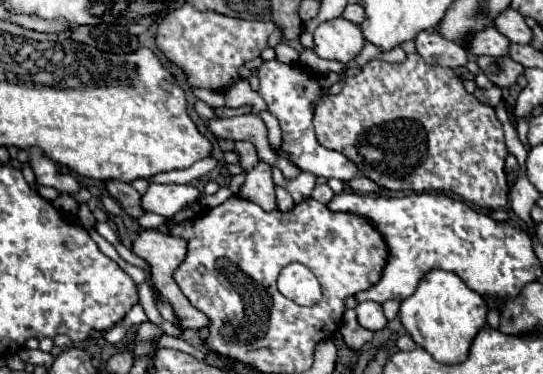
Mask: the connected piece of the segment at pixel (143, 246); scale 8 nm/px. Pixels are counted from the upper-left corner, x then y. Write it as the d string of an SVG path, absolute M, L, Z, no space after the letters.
M144 230L136 240L134 240L134 246L132 246L134 254L138 254L140 258L144 258L150 266L152 266L152 282L156 286L156 292L160 298L164 298L166 302L170 302L174 306L174 312L180 316L182 320L182 328L206 328L210 324L210 318L196 310L188 298L184 298L182 290L178 288L176 280L174 280L174 270L184 262L186 258L186 252L188 252L188 244L184 238L178 238L178 236L170 236L170 234L164 234L164 232L158 232L158 230Z

